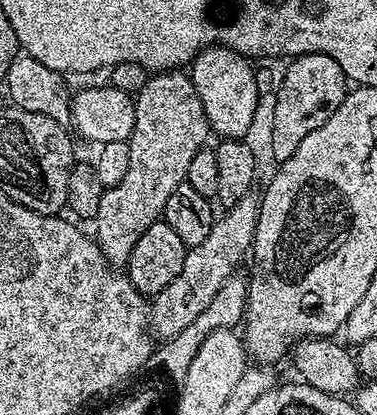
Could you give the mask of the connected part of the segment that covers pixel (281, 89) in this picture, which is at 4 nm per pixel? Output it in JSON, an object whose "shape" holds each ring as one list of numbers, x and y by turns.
{"shape":[[302,54,289,63,286,75,278,86,278,95,274,98,274,115,270,118,270,150,274,153,275,163,288,160,296,148,300,148,300,140,308,136,308,132,316,132,336,108,346,99,348,79,346,73,327,54]]}

